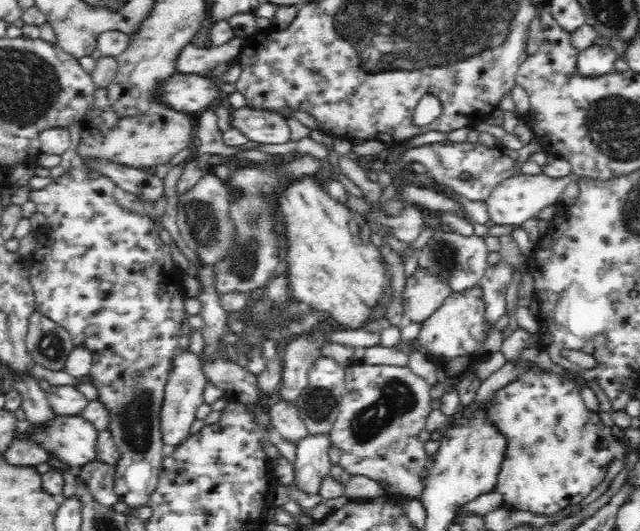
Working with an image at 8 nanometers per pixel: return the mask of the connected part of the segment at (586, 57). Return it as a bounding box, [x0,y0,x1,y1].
[576,46,615,78]

